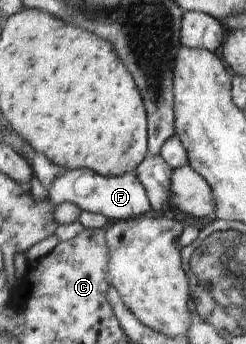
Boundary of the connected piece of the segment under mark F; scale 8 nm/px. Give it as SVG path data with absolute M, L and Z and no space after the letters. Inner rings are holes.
M66 169L49 189L48 198L60 206L66 202L76 204L83 211L104 214L110 222L127 220L135 216L142 216L151 211L150 196L137 174L128 172L118 177L106 177L89 169Z

